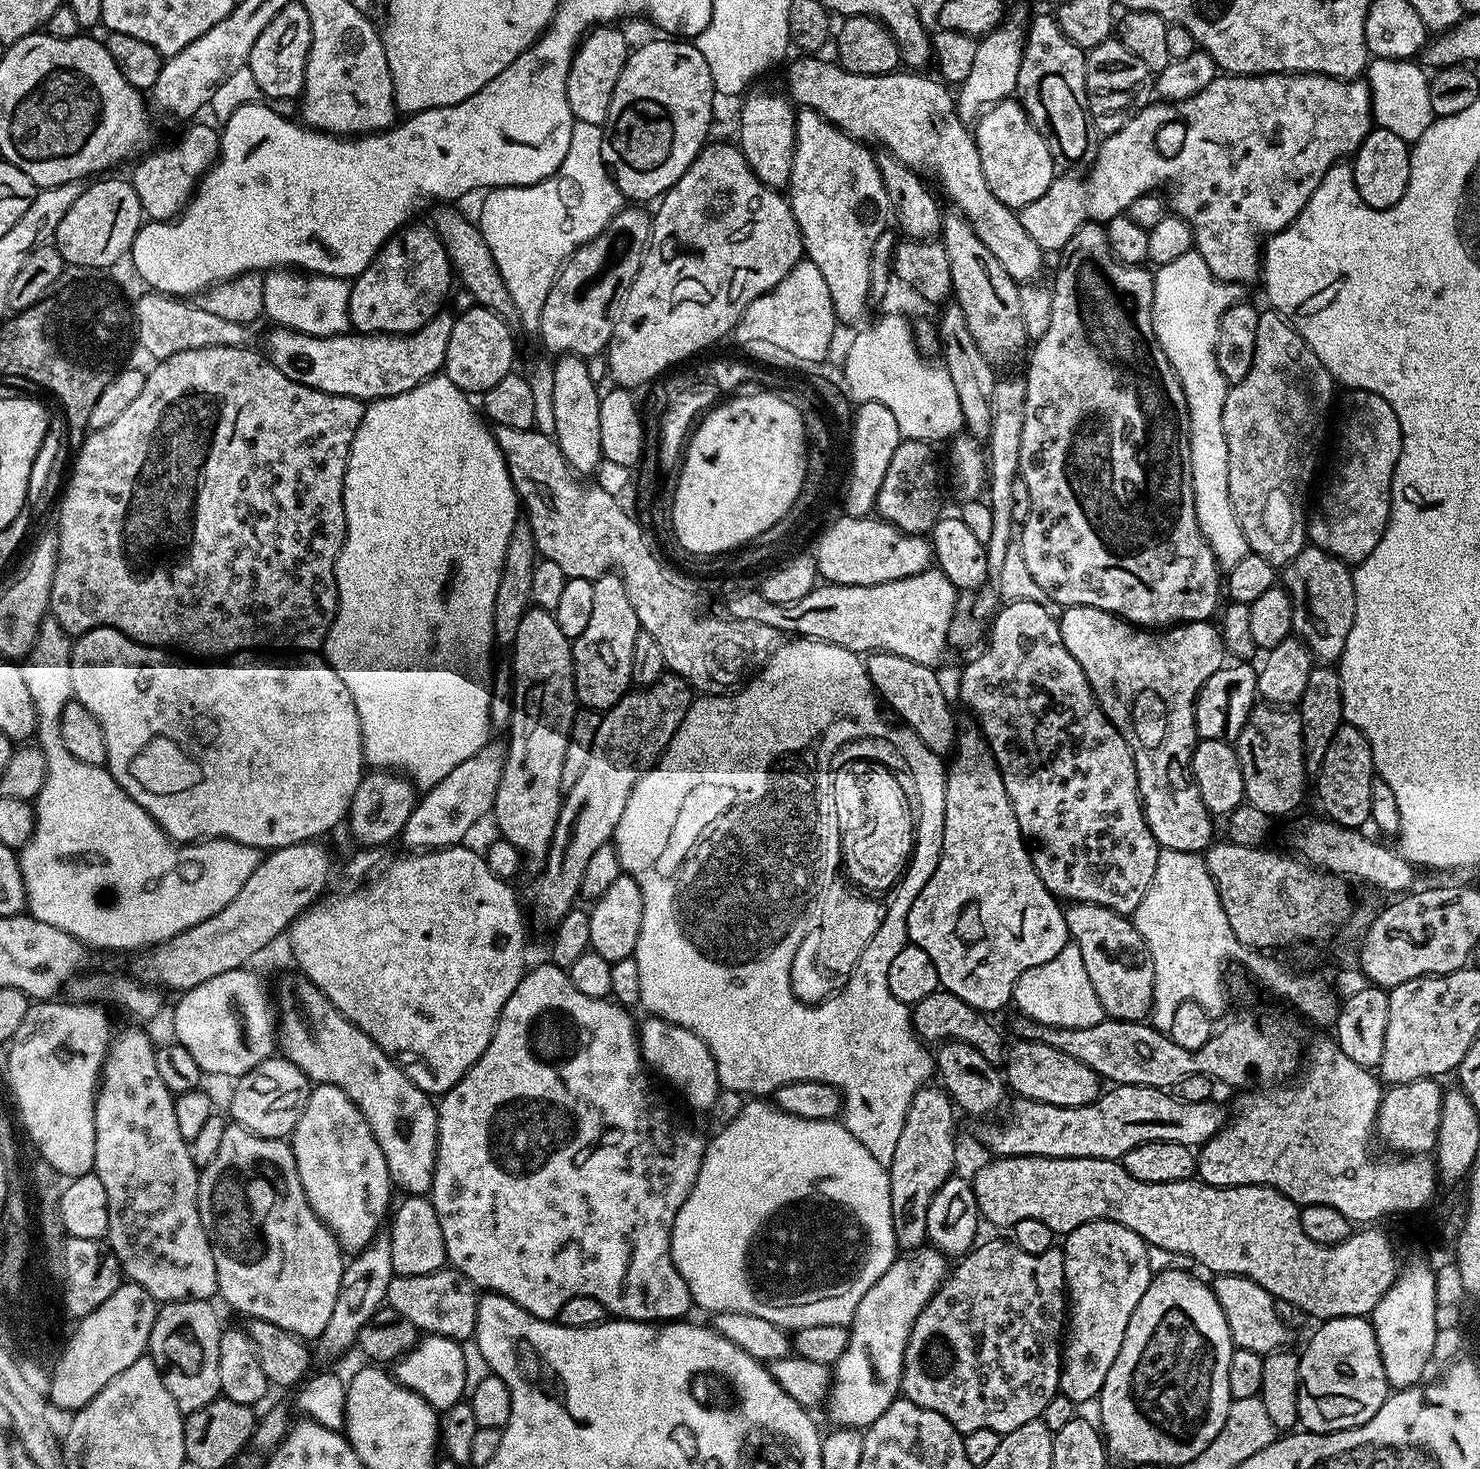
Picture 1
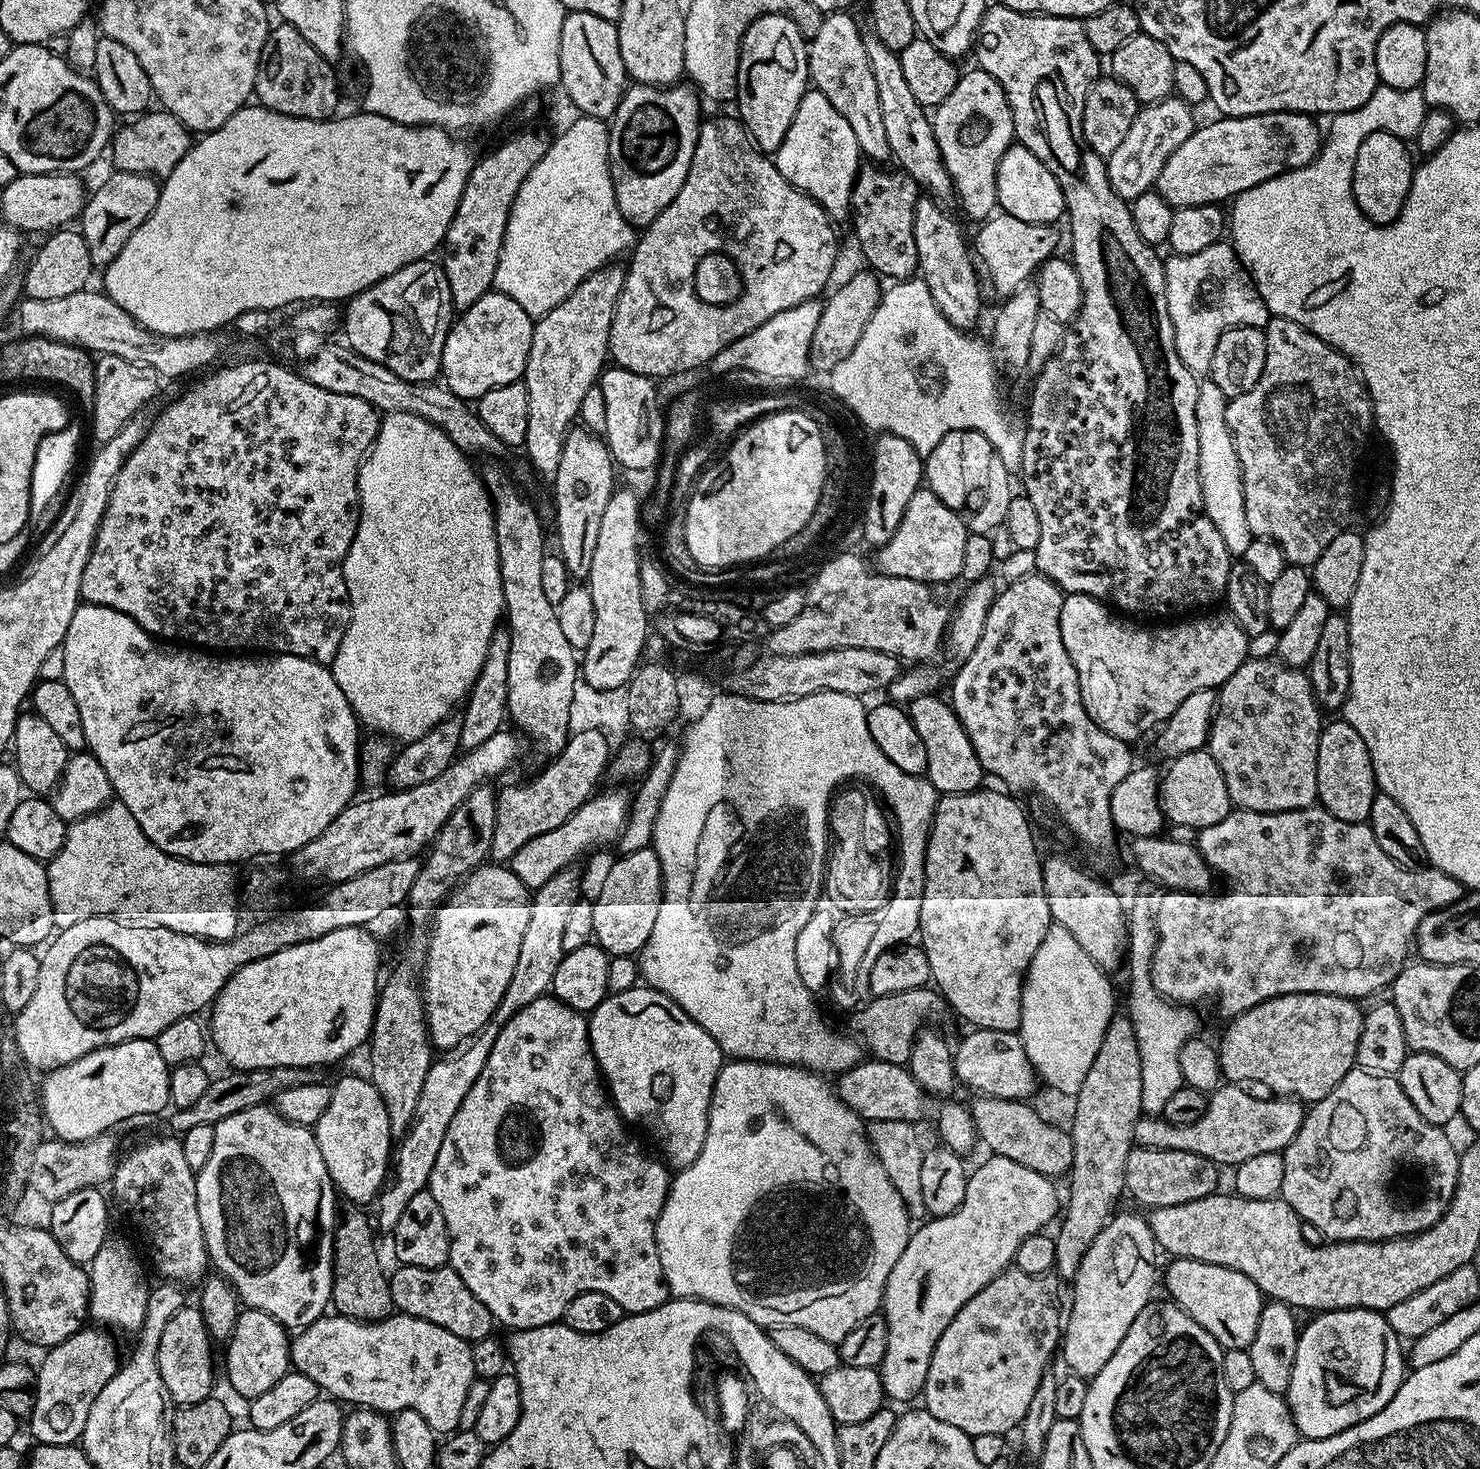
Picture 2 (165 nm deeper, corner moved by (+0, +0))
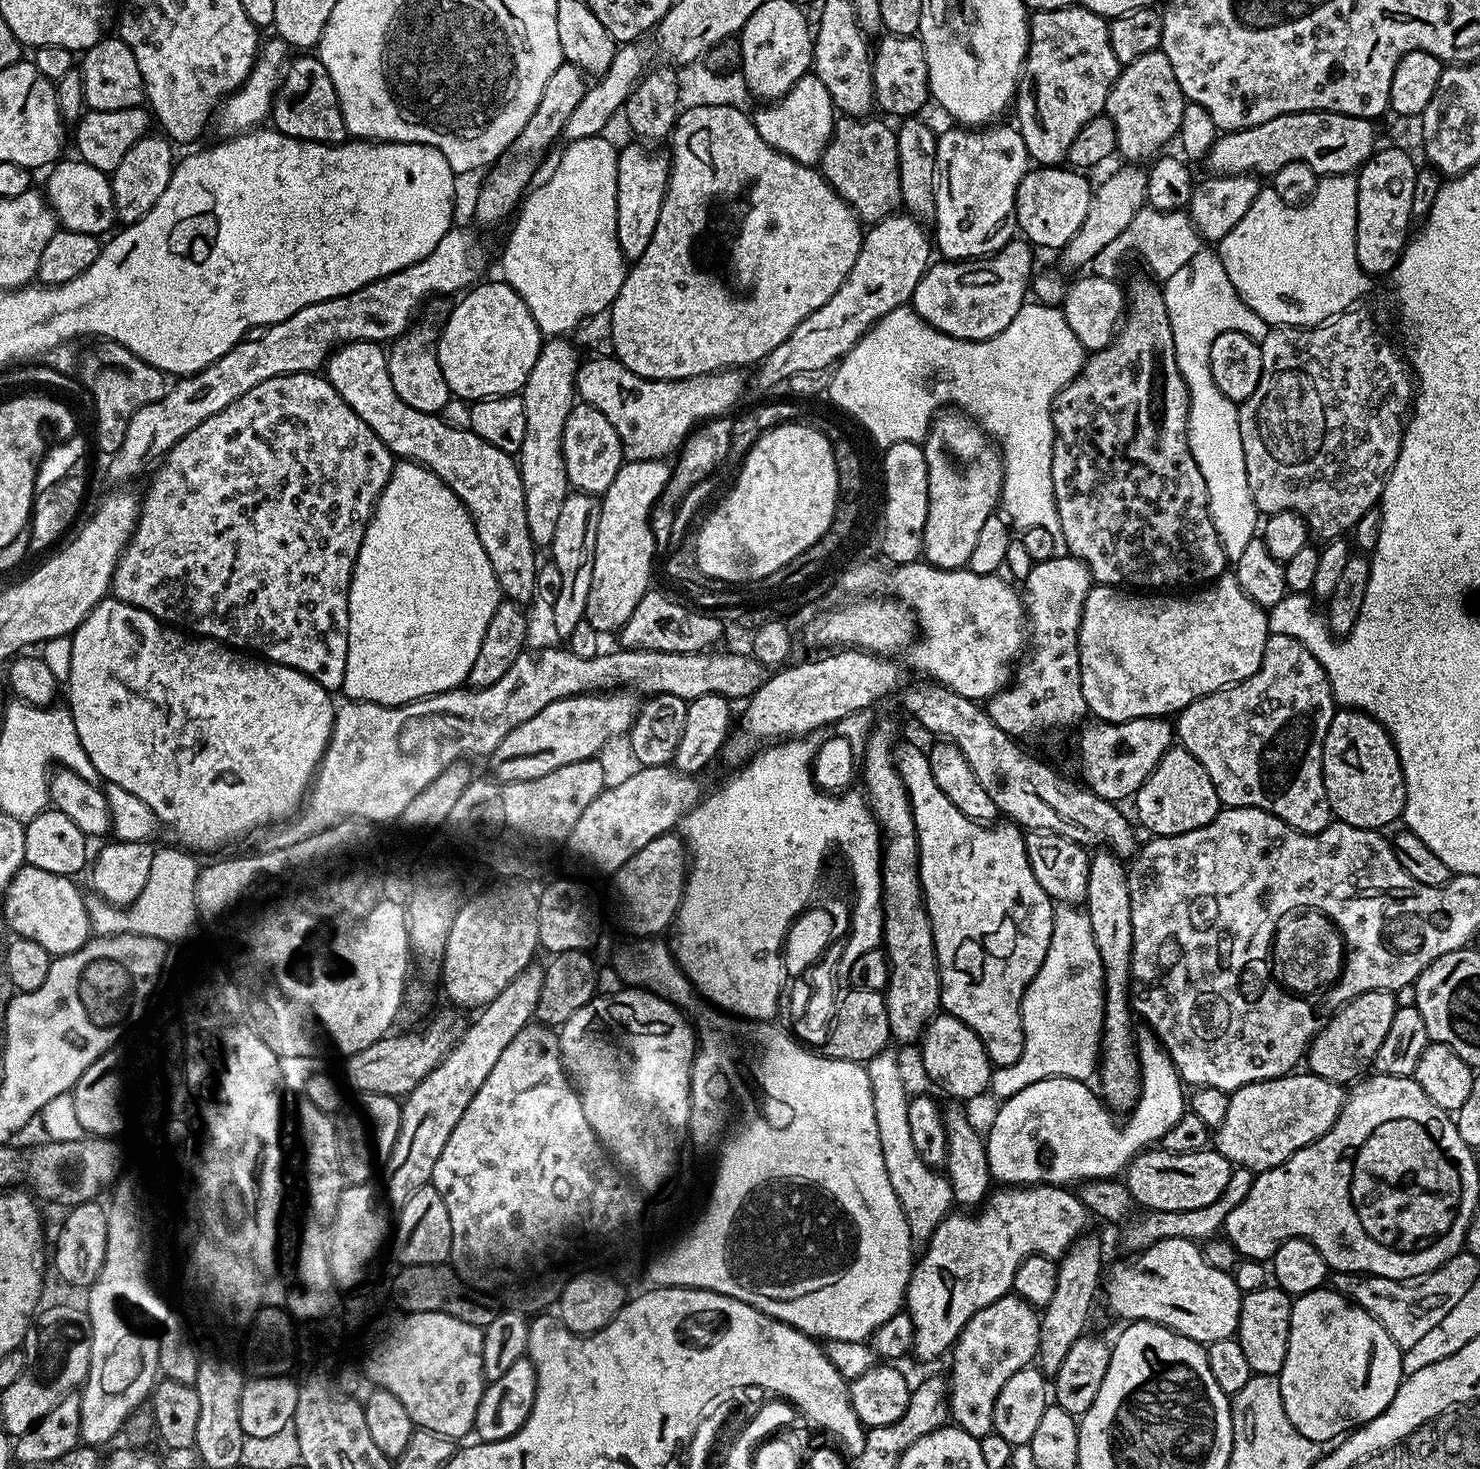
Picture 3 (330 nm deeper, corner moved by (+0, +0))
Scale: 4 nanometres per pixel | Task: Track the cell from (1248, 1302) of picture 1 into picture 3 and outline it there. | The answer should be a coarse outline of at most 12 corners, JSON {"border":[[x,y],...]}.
{"border":[[1166,1237],[1102,1288],[1121,1321],[1205,1346],[1235,1337],[1242,1293]]}

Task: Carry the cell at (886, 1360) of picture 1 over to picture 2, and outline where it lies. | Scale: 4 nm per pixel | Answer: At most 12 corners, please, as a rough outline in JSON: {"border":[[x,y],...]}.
{"border":[[995,1154],[925,1219],[886,1278],[878,1371],[923,1393],[954,1314],[1061,1211],[1049,1177]]}

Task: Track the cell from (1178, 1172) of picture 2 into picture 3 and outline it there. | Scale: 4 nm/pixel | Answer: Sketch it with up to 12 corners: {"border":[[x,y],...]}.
{"border":[[1145,1150],[1128,1163],[1147,1211],[1199,1210],[1233,1167],[1215,1150]]}

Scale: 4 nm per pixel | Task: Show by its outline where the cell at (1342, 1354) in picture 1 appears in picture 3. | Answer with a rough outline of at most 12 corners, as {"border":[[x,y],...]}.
{"border":[[1327,1287],[1293,1299],[1286,1418],[1324,1446],[1388,1409],[1402,1350]]}

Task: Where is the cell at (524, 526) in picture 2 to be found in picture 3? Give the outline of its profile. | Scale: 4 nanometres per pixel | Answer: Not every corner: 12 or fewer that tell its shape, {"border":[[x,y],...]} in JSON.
{"border":[[379,343],[326,378],[393,457],[468,507],[501,593],[536,594],[538,549],[513,453],[406,406]]}

